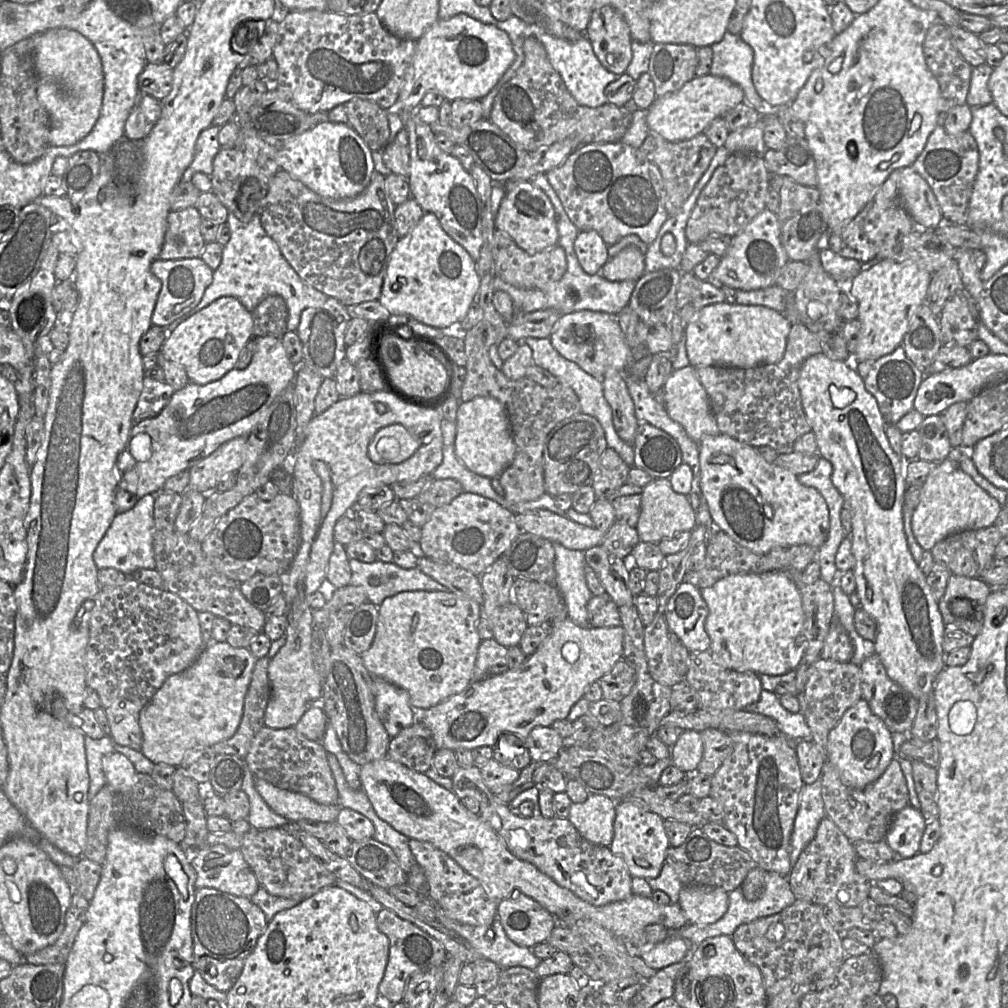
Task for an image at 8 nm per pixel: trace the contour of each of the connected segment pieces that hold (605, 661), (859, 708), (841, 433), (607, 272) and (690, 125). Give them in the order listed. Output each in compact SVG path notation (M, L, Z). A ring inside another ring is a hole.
M566 618L550 626L550 633L541 643L538 649L516 668L509 668L507 671L484 678L483 680L472 682L464 691L449 697L445 701L428 709L416 709L415 723L422 723L430 729L438 749L457 750L459 748L474 749L478 746L498 746L505 740L510 740L512 744L525 745L530 731L536 726L551 726L555 721L566 719L573 705L584 696L586 688L604 674L608 673L618 660L623 658L624 628L622 626L613 627L589 627L584 628L576 625L570 618Z
M861 698L849 708L838 724L829 731L827 759L835 766L846 786L862 789L875 782L894 758L892 732Z
M823 353L813 355L806 359L801 366L798 378L798 389L807 421L811 427L811 431L815 434L818 448L817 453L820 457L825 458L832 464L832 482L843 495L845 502L848 503L852 509L851 544L852 553L855 558L855 592L859 598L859 607L871 615L877 623L878 632L874 640L875 653L881 659L889 678L900 685L904 690L908 691L914 698L919 700L924 694L930 692L933 687L935 689L936 679L945 667L946 653L943 651L942 647L945 624L941 612L939 611L938 602L935 600L931 588L926 581L926 575L921 571L918 563L911 554L904 531L903 505L904 495L907 489L904 468L909 460L905 460L903 456L897 455L891 448L885 432L886 423L879 410L878 403L875 397L866 390L864 382L854 369L853 364L848 364L845 361L831 360Z
M628 246L609 259L599 275L608 281L638 281L645 273L645 255L636 246Z
M707 74L696 76L678 91L664 97L657 97L647 109L647 126L669 142L690 140L704 133L710 123L718 117L723 117L728 111L745 101L744 92L740 86L731 80Z

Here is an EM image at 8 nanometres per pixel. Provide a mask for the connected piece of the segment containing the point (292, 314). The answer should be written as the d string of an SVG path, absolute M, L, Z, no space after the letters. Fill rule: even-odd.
M228 212L226 225L230 230L230 239L223 247L222 261L213 272L212 283L205 289L201 301L195 308L165 329L173 331L180 323L222 296L237 298L249 312L252 312L267 296L279 295L285 300L288 308L287 330L296 331L303 310L321 306L329 297L298 276L281 253L278 244L265 232L259 214L254 214L248 222L242 222L232 212Z

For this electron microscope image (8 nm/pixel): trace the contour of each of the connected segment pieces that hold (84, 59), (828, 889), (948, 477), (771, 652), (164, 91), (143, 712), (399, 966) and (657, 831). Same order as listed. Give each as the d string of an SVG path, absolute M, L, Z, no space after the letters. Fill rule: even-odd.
M50 29L33 38L36 94L50 116L50 146L72 146L83 140L99 118L104 92L101 58L93 44L79 32Z
M825 817L818 825L815 837L803 849L788 880L796 899L825 907L837 904L844 907L857 907L869 897L873 882L861 876L855 868L857 855L851 841L829 818Z
M956 461L939 462L921 485L920 501L911 518L913 534L924 551L930 551L947 537L965 530L987 528L995 524L1002 505L958 466Z
M786 571L733 574L700 589L700 592L708 606L705 629L710 638L710 651L720 666L737 672L751 671L758 675L776 676L795 670L803 662L806 620L802 597Z
M147 63L137 83L141 95L164 100L172 89L173 69L164 63Z
M227 642L206 645L187 669L167 677L140 710L138 721L143 736L140 752L154 764L178 767L188 750L212 747L231 738L241 722L257 659L248 648L234 648Z
M384 907L377 914L377 926L390 942L388 962L378 991L394 1004L403 1000L407 983L415 973L425 973L443 966L448 953L438 940L389 908Z
M627 800L616 801L614 835L609 846L611 852L621 857L631 876L644 879L659 876L665 864L666 852L670 847L664 828L664 820L656 813Z

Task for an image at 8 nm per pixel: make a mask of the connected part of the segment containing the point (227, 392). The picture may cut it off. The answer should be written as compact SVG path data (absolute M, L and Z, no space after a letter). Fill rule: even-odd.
M257 337L255 352L246 368L233 368L220 379L205 385L189 382L184 388L173 393L168 404L157 416L133 424L116 462L119 474L114 500L116 513L130 510L147 494L159 493L168 478L189 469L226 441L247 436L262 419L273 400L294 381L296 367L287 356L280 337Z

